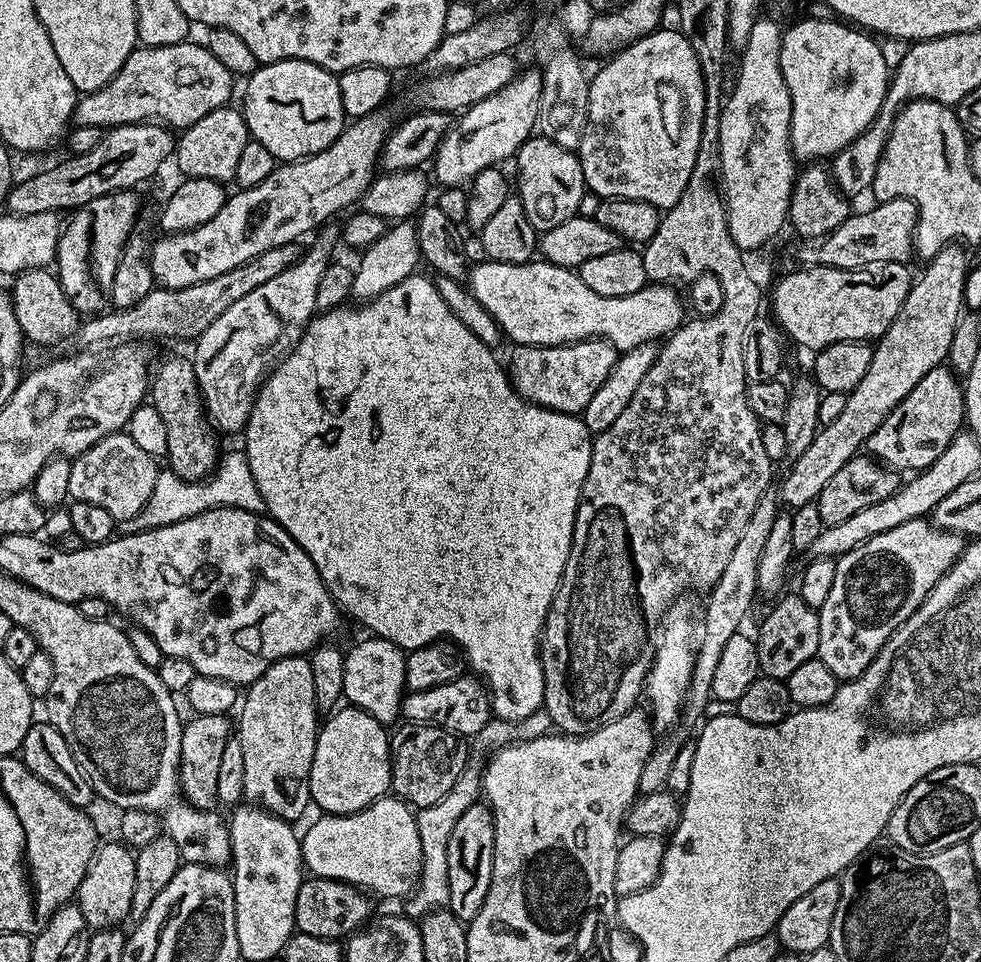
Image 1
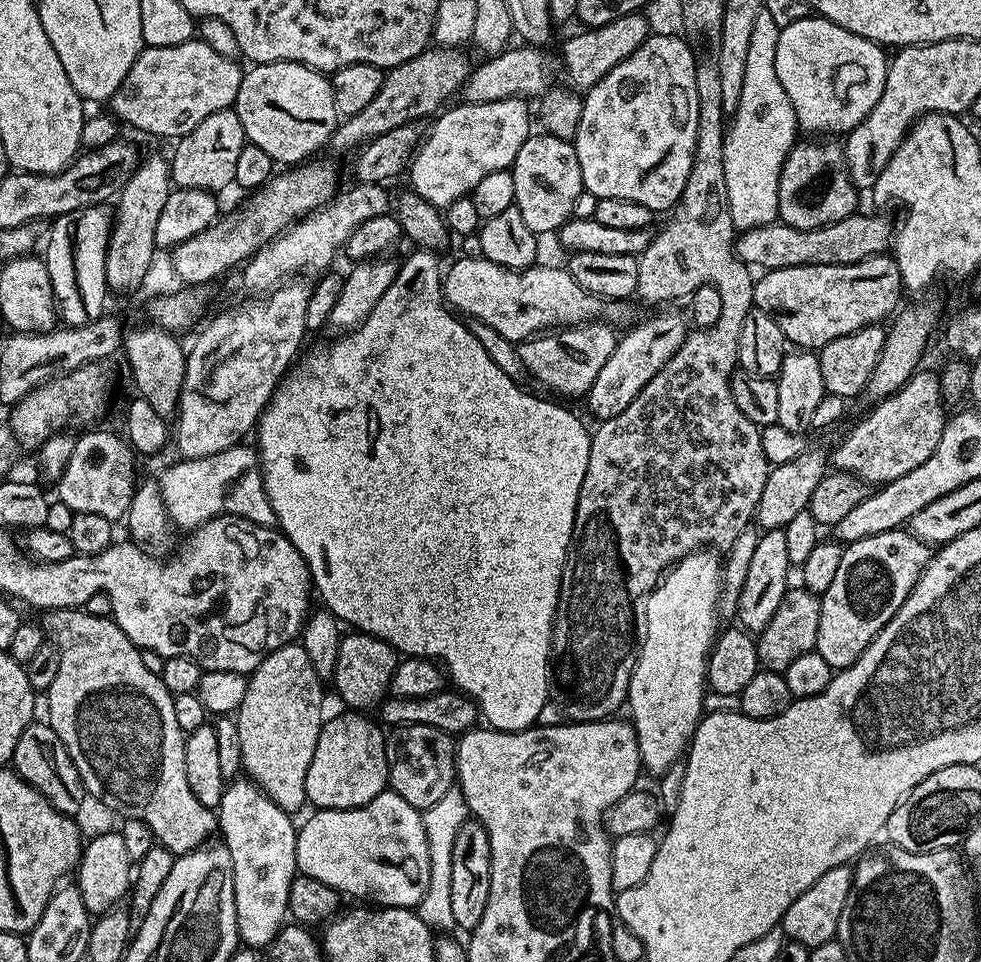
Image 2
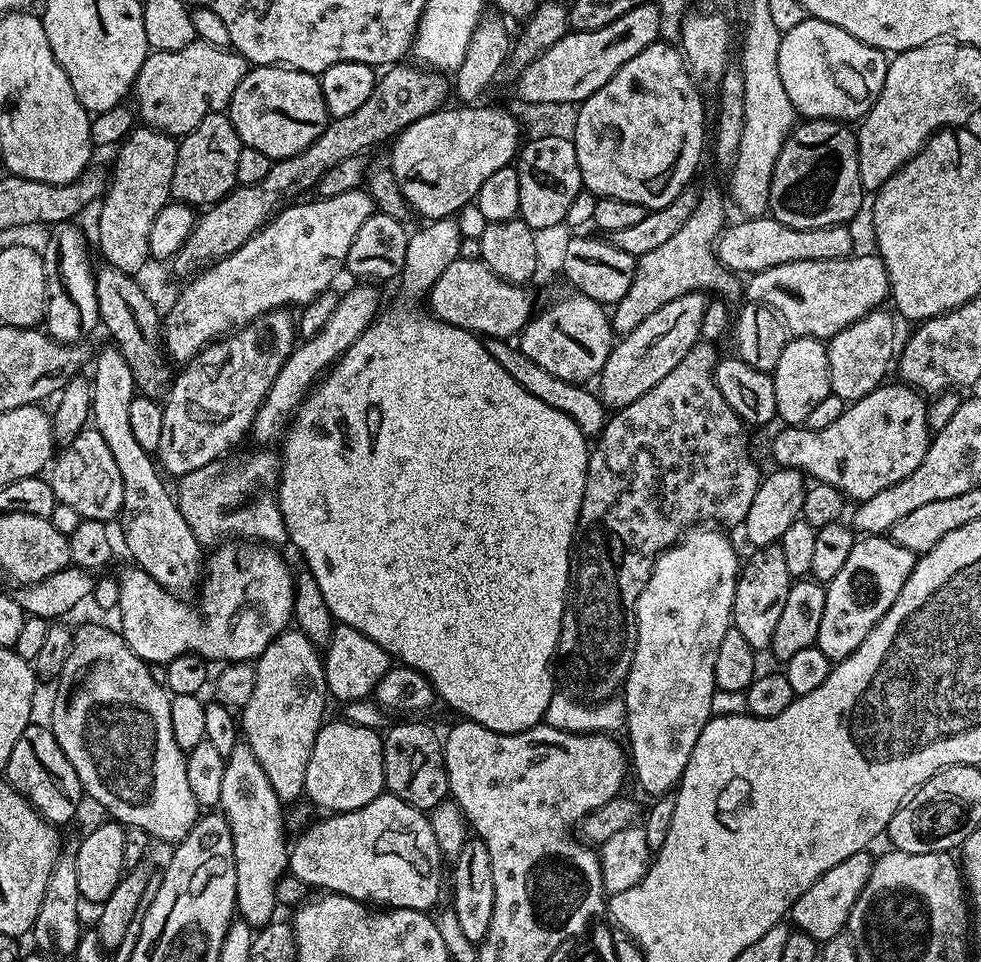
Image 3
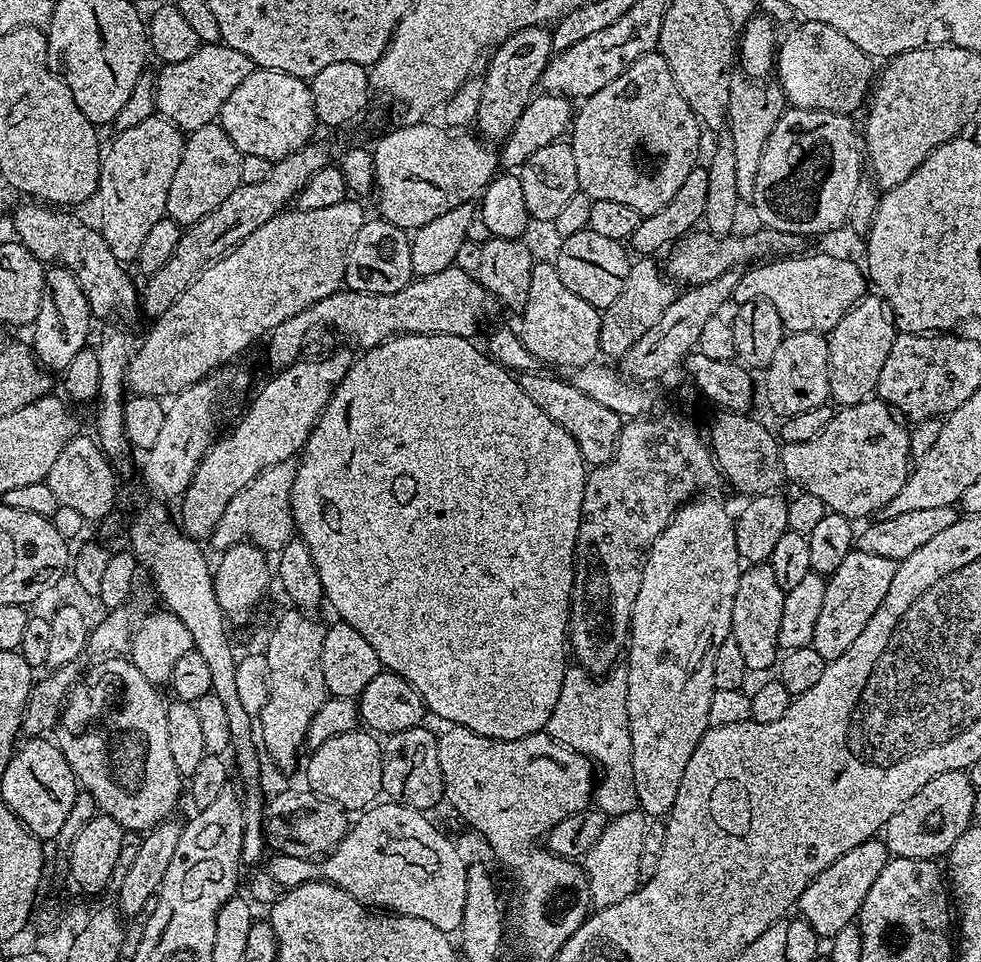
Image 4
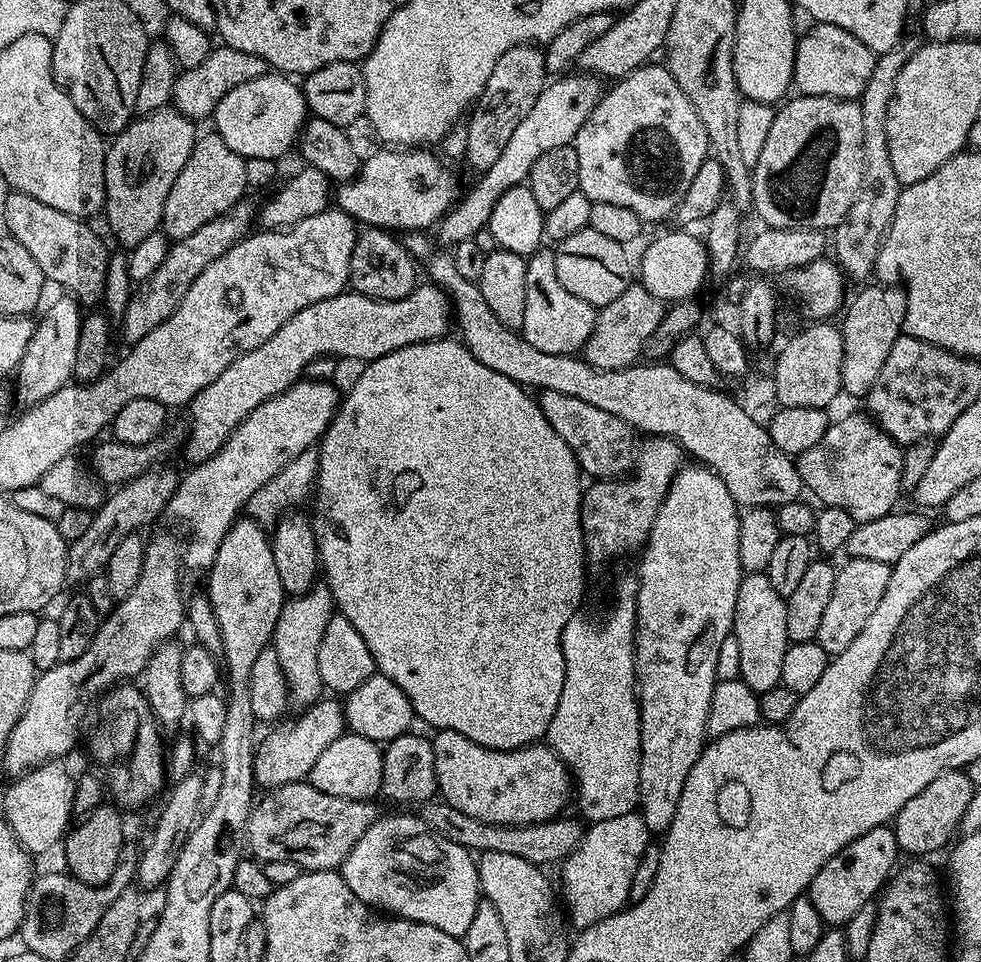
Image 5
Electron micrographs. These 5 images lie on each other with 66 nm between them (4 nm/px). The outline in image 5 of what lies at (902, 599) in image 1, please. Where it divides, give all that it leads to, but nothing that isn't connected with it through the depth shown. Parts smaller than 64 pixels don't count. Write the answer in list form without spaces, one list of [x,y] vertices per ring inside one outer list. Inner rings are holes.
[[[849,559],[845,568],[836,573],[834,594],[830,594],[830,602],[826,602],[826,610],[822,614],[822,623],[818,625],[816,643],[826,650],[829,657],[842,654],[858,634],[862,634],[862,626],[870,619],[870,614],[878,610],[878,602],[882,602],[882,594],[890,586],[892,565],[886,562],[870,562],[869,560]]]

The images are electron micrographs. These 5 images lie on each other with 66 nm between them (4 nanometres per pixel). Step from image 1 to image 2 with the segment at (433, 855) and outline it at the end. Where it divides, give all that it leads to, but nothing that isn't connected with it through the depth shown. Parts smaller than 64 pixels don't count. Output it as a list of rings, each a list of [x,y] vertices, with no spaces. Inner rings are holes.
[[[452,787],[434,806],[423,811],[422,818],[423,829],[426,830],[426,842],[430,851],[430,886],[426,890],[426,894],[422,894],[414,911],[418,914],[418,918],[422,918],[422,922],[426,922],[428,928],[440,934],[448,934],[456,928],[454,910],[450,903],[450,885],[454,874],[452,859],[454,841],[459,828],[470,818],[465,796],[459,787]]]

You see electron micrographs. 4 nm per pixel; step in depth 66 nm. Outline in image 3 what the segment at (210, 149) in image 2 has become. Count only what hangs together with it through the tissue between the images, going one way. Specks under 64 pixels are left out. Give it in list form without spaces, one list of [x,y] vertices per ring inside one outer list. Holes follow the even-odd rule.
[[[212,112],[194,130],[190,130],[176,145],[174,178],[172,179],[173,201],[193,206],[211,206],[218,203],[237,187],[238,154],[241,142],[234,130],[232,120],[224,112]]]

